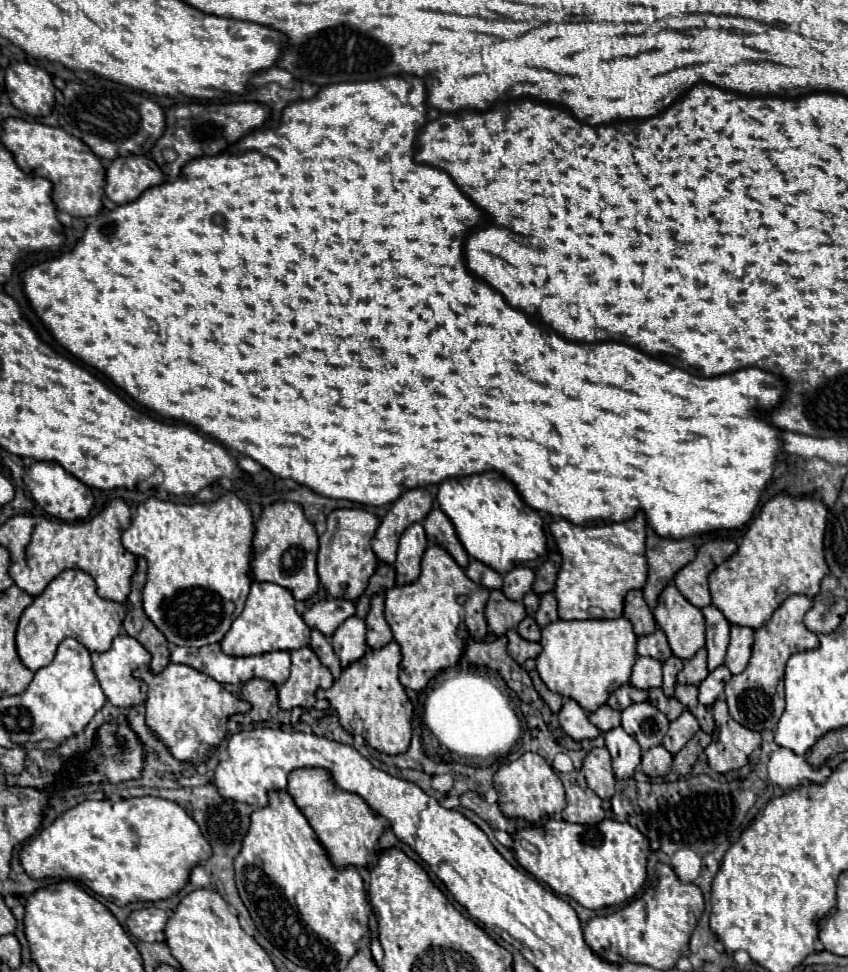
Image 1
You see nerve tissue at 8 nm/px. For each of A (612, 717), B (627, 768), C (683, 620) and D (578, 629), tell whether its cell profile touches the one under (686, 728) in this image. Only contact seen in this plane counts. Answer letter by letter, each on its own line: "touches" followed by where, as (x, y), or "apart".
A: apart
B: apart
C: apart
D: apart

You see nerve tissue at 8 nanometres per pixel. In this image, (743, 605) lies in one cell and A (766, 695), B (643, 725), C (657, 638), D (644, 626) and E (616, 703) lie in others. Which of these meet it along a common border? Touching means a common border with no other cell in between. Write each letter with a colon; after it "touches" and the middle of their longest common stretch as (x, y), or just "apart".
A: touches (780, 605)
B: apart
C: apart
D: apart
E: apart

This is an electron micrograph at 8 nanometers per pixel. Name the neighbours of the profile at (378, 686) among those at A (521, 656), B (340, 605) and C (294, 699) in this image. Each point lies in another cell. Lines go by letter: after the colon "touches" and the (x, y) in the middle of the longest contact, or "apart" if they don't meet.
A: apart
B: touches (321, 633)
C: touches (323, 665)

